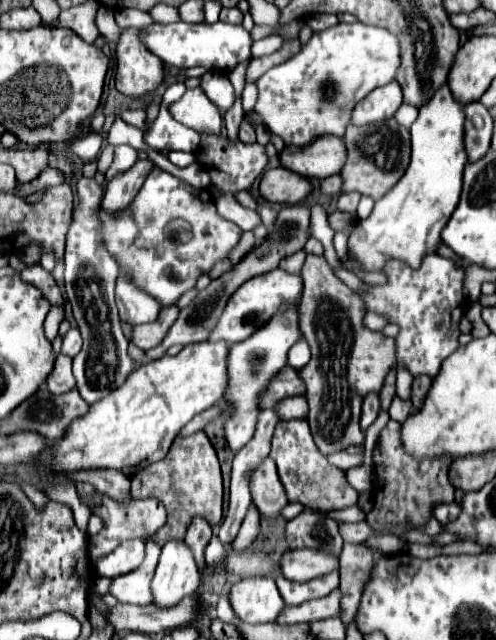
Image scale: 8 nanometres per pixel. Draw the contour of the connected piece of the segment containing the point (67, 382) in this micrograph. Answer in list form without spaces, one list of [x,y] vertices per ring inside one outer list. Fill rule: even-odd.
[[[59,355],[55,359],[55,367],[53,367],[51,375],[47,377],[45,385],[47,385],[49,393],[53,393],[53,395],[67,393],[69,389],[75,387],[75,377],[71,371],[71,359],[67,355]]]

